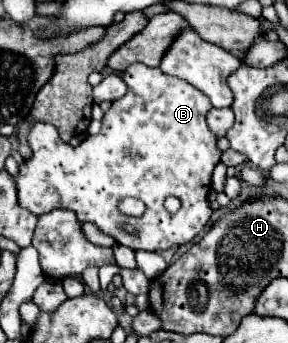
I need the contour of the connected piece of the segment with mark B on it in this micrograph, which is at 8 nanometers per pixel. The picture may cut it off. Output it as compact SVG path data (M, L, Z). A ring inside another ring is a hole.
M132 64L132 66L128 66L128 68L124 70L122 80L128 84L126 96L122 96L122 98L118 98L116 102L112 102L112 108L110 108L110 110L104 114L104 118L102 118L102 130L100 130L96 136L86 136L86 140L84 140L80 146L72 148L70 144L62 142L60 136L58 136L58 132L56 132L56 128L54 128L52 124L42 124L42 122L40 122L40 124L34 124L34 126L32 126L32 132L30 132L28 138L30 138L30 148L32 148L34 154L32 154L30 160L26 160L26 162L20 166L20 174L16 176L16 188L18 188L20 206L28 208L28 210L30 210L32 214L36 214L36 216L40 216L40 214L44 214L44 212L50 212L50 210L54 210L54 208L74 210L80 222L94 222L102 232L114 236L118 244L128 246L128 248L132 248L132 250L148 250L148 252L154 252L154 250L166 250L166 248L172 248L172 246L188 244L188 242L192 242L192 240L202 232L202 228L206 226L206 222L210 220L210 214L212 214L206 196L210 194L212 170L214 170L214 166L220 162L220 154L222 154L222 152L216 148L216 136L214 136L214 134L210 132L210 128L206 126L206 112L212 108L212 104L210 104L208 96L206 96L204 92L198 92L198 88L194 88L190 82L184 82L184 80L174 78L174 76L166 76L160 68L148 68L148 66L144 66L144 64ZM126 196L140 198L140 200L146 204L146 212L144 212L140 218L130 218L130 216L124 216L124 214L118 212L116 204L118 204L120 198L126 198ZM168 196L176 196L176 198L182 202L182 206L180 206L180 210L178 210L176 214L168 214L166 208L164 208L164 200L166 200ZM124 224L136 226L140 234L138 234L138 236L128 234L126 230L122 230Z

